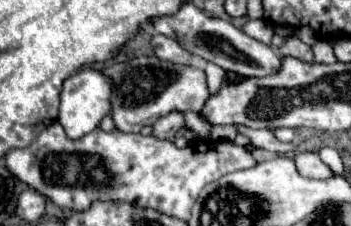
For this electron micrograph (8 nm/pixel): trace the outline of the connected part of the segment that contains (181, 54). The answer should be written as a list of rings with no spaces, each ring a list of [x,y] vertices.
[[[154,34],[150,40],[154,54],[160,60],[168,60],[168,62],[180,62],[180,64],[188,64],[190,62],[190,54],[172,38],[166,38],[162,34]]]

